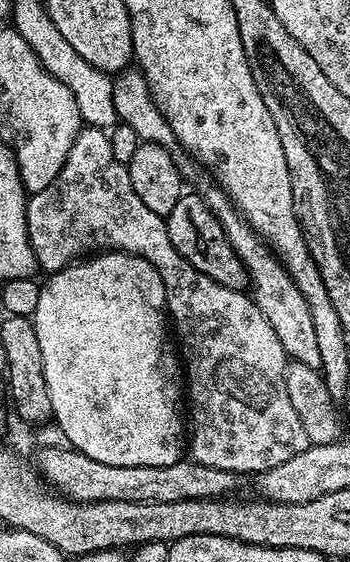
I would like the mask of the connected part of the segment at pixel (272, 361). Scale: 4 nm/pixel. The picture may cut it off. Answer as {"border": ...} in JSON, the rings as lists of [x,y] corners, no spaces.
{"border":[[[80,129],[57,179],[53,179],[53,183],[44,190],[28,196],[27,234],[35,264],[47,275],[60,273],[65,266],[82,258],[88,252],[87,247],[140,257],[161,275],[167,296],[166,310],[185,370],[190,460],[240,475],[258,475],[277,467],[277,463],[285,463],[285,459],[293,459],[293,455],[301,455],[301,451],[312,445],[309,435],[305,435],[305,427],[301,427],[301,419],[297,419],[297,411],[293,411],[293,403],[289,403],[289,391],[285,387],[289,358],[281,347],[281,339],[277,339],[273,327],[269,327],[269,319],[261,315],[246,292],[217,283],[208,273],[197,271],[189,259],[179,254],[177,247],[173,247],[173,239],[169,239],[166,220],[159,217],[157,211],[149,211],[149,207],[141,203],[137,191],[133,191],[127,166],[117,162],[104,130]]]}

